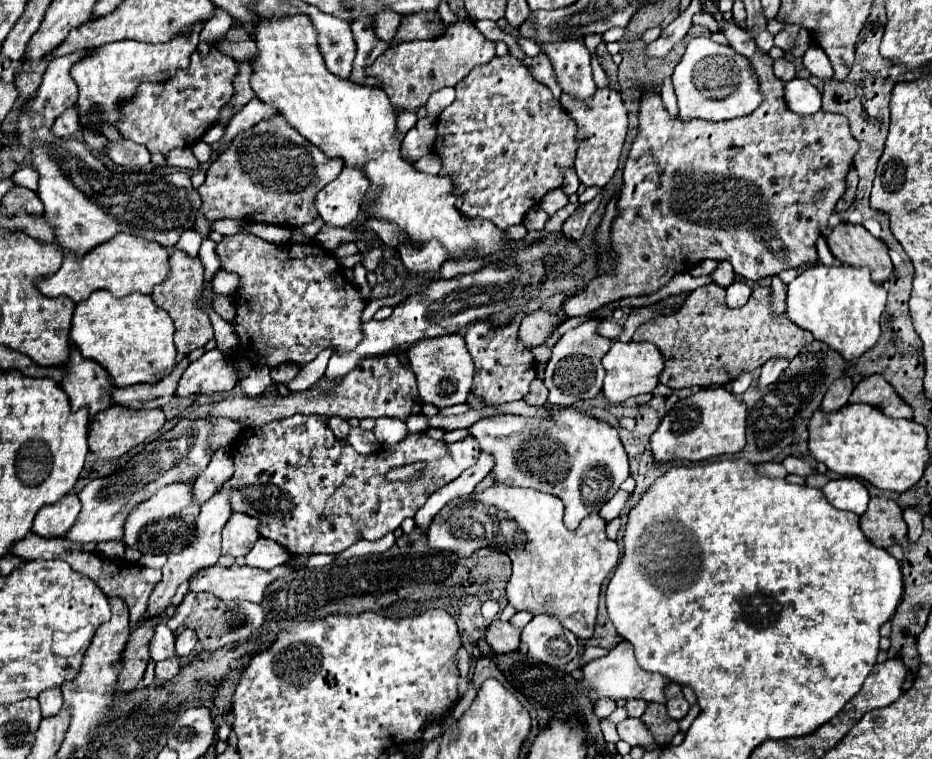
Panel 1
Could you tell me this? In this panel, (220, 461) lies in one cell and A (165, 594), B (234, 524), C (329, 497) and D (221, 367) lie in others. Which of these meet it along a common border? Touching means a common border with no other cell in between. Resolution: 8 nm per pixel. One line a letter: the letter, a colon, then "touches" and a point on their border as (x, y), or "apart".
A: touches (212, 495)
B: apart
C: touches (233, 467)
D: apart

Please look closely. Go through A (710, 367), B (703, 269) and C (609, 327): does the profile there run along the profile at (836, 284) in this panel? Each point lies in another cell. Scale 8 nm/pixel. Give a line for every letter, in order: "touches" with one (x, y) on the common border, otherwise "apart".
A: touches (799, 326)
B: apart
C: apart

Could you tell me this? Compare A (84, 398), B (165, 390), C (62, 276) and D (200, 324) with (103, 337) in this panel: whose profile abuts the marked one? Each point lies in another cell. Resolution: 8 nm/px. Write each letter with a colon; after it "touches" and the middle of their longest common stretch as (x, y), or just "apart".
A: touches (96, 362)
B: touches (146, 382)
C: touches (113, 294)
D: touches (170, 318)

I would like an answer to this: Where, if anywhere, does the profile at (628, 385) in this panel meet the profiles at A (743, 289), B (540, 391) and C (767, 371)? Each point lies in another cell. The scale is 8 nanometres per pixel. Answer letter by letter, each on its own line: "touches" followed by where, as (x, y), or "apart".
A: apart
B: apart
C: apart

